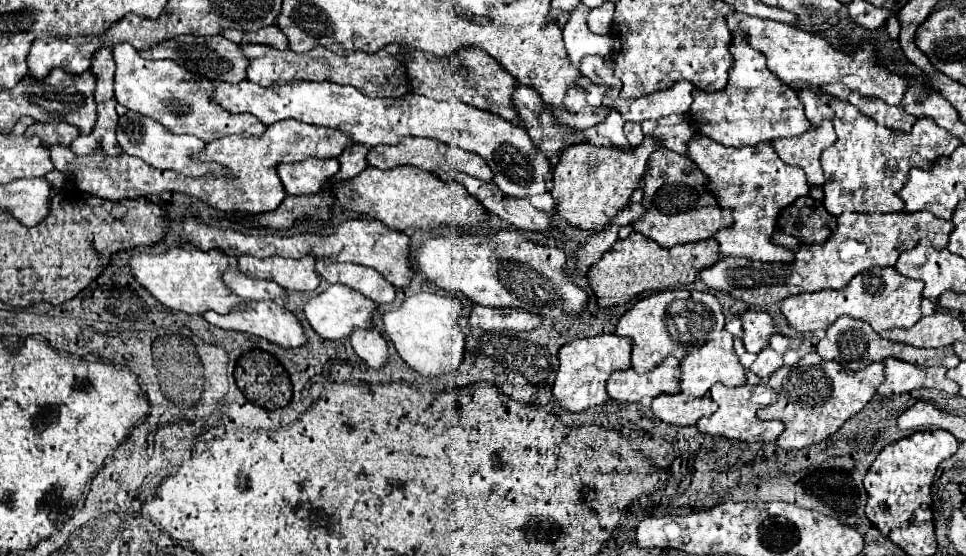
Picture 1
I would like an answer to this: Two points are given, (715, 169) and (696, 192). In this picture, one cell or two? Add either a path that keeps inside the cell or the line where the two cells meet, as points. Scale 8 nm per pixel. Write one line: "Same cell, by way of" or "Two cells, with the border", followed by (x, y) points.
Two cells, with the border (687, 156), (700, 168), (700, 171), (703, 171), (708, 176), (707, 188), (716, 196), (717, 202), (722, 207), (731, 209), (732, 212)

